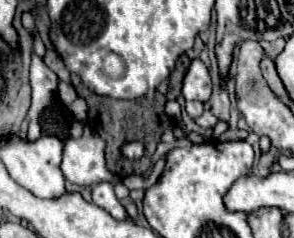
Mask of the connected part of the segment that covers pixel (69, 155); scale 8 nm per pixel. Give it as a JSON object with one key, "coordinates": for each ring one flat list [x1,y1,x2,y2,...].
{"coordinates":[[89,126,79,138,65,140,61,172,63,176,77,186,93,186,97,182,117,182,117,176,111,174,105,166,105,142]]}

